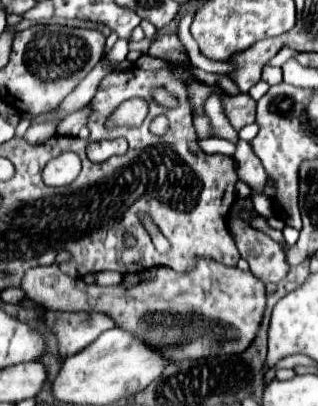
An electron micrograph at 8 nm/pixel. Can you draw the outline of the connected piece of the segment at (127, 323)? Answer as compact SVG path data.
M199 259L197 269L189 273L177 273L167 267L154 267L150 271L154 275L153 281L139 283L133 289L123 289L121 285L97 287L97 285L83 283L83 279L71 279L63 275L55 263L49 267L29 269L23 277L21 289L27 293L29 299L45 305L47 309L85 311L85 313L97 311L103 315L111 315L115 325L123 327L123 331L131 331L131 335L135 335L137 339L143 339L143 343L147 341L153 347L163 347L163 351L171 355L171 363L179 363L185 359L213 357L213 355L243 353L257 337L267 297L265 297L265 283L257 279L251 271L241 271L239 267L225 267L211 259Z

